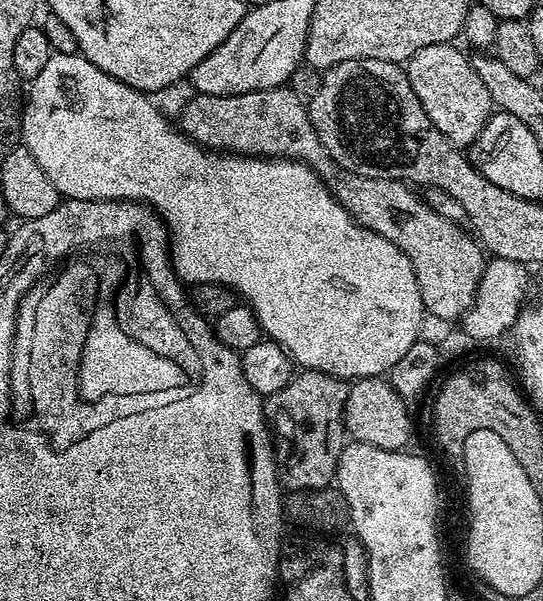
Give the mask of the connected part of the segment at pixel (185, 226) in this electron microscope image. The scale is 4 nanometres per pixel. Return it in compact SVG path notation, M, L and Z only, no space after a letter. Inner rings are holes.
M54 53L51 60L47 60L47 65L43 67L43 72L39 72L39 76L35 76L33 82L28 83L27 93L23 98L21 107L21 133L19 135L20 145L27 148L27 152L31 152L31 156L35 156L35 161L39 163L39 168L43 168L43 172L47 172L47 180L51 180L51 184L55 184L55 188L60 192L62 199L74 198L75 200L115 200L116 202L144 202L153 207L160 214L161 219L165 222L165 228L169 232L169 256L173 264L173 273L177 275L182 283L190 284L194 282L197 286L226 286L229 290L241 294L240 301L244 305L250 306L255 312L255 316L261 325L261 333L268 341L277 342L289 353L289 357L293 359L298 367L307 370L318 370L324 374L329 374L332 378L342 380L356 380L359 378L376 378L378 376L388 375L394 364L403 357L403 351L409 346L411 340L417 340L422 337L421 321L427 318L425 305L421 299L419 292L419 284L415 280L415 268L411 264L411 260L407 260L407 256L399 248L395 248L395 244L391 244L391 240L387 240L381 234L371 232L367 228L363 228L355 221L351 215L345 211L343 204L337 202L337 197L326 186L325 181L320 178L315 171L305 162L294 162L291 158L250 158L248 154L230 154L228 152L218 152L208 149L192 142L186 134L182 134L176 125L173 126L167 119L161 115L161 110L152 102L148 93L131 88L127 84L123 84L119 80L115 80L115 76L107 76L107 72L103 72L99 68L95 68L95 64L91 64L91 60L81 57L80 53L76 54L58 54ZM377 330L385 330L385 347L381 347L373 337L376 336Z

